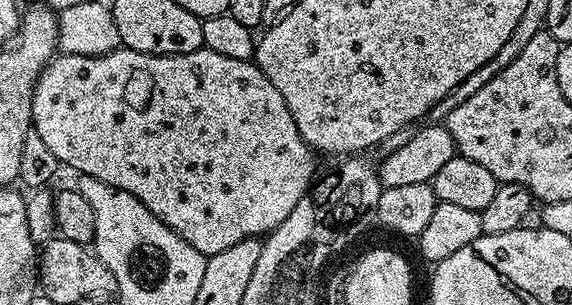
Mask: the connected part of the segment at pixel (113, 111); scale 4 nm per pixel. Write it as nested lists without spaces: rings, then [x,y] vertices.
[[[121,48],[98,56],[60,54],[53,57],[36,81],[32,97],[32,125],[38,136],[42,136],[46,148],[54,152],[57,163],[64,165],[65,162],[70,169],[76,170],[77,175],[89,174],[114,188],[138,196],[138,200],[142,200],[156,218],[205,256],[222,252],[230,248],[230,244],[238,244],[238,240],[271,234],[282,220],[286,220],[286,216],[290,216],[290,212],[294,212],[294,206],[307,194],[317,177],[317,155],[298,132],[298,124],[282,100],[282,92],[274,88],[255,61],[230,60],[230,56],[218,56],[218,52],[203,48],[189,54],[143,54]]]

